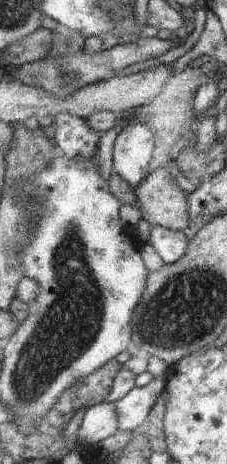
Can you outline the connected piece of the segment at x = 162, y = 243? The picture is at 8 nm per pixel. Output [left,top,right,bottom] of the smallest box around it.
[150,226,190,264]

